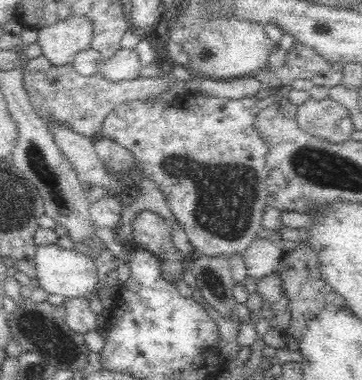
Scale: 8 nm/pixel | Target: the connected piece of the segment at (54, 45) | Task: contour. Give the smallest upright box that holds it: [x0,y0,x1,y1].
[36,16,94,65]

